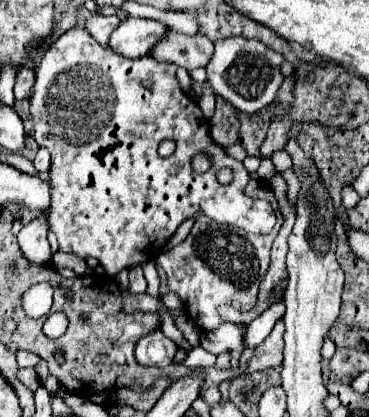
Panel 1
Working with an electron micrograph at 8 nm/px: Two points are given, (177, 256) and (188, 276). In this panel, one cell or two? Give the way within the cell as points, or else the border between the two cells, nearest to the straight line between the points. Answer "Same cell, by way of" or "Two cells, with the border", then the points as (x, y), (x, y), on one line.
Same cell, by way of (184, 267)

